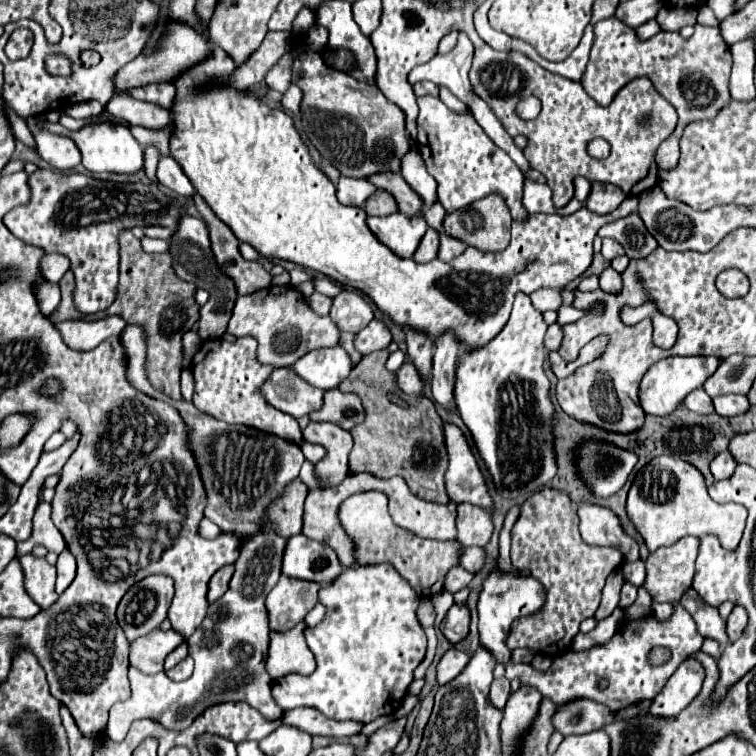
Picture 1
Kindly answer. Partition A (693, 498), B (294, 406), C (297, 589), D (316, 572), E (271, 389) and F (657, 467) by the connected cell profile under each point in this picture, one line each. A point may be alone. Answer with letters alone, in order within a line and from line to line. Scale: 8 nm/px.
A F
B E
C
D

